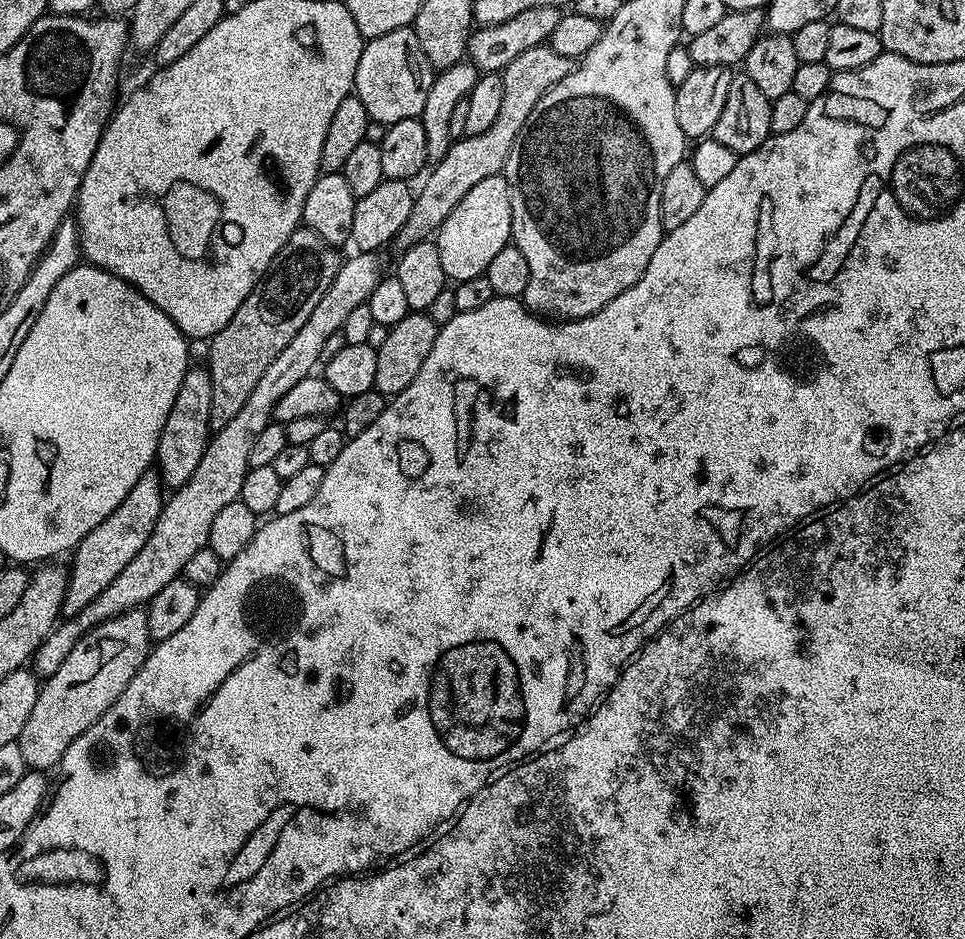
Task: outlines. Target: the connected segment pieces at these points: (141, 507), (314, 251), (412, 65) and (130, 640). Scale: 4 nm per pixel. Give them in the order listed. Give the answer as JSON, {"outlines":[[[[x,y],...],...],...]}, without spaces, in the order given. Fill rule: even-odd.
{"outlines":[[[[149,470],[134,482],[134,490],[122,498],[122,502],[111,512],[86,538],[82,538],[71,553],[72,564],[68,568],[68,585],[66,586],[66,598],[62,602],[62,613],[65,617],[77,616],[126,566],[134,559],[134,554],[146,546],[146,538],[154,534],[154,526],[164,509],[166,489],[161,481],[159,471]]],[[[303,226],[293,230],[282,250],[278,250],[270,262],[264,277],[256,283],[242,306],[238,306],[234,318],[222,326],[218,335],[211,337],[206,367],[212,383],[210,422],[213,429],[226,426],[226,422],[231,422],[242,411],[246,398],[250,398],[262,374],[266,374],[266,366],[282,354],[290,338],[302,330],[322,294],[330,290],[330,282],[334,282],[334,274],[338,274],[342,263],[342,256],[336,252],[339,251],[314,234],[314,230]]],[[[409,26],[390,30],[390,34],[382,34],[365,43],[362,58],[358,58],[354,94],[362,106],[366,106],[369,120],[389,125],[406,118],[418,118],[422,114],[433,79],[434,70],[418,43],[416,29]]],[[[143,607],[131,608],[85,632],[74,650],[66,654],[66,662],[41,683],[34,710],[30,710],[26,726],[22,726],[18,743],[29,769],[55,769],[66,750],[70,750],[70,742],[90,730],[118,702],[122,690],[130,686],[130,678],[144,665],[149,651],[148,614]]]]}

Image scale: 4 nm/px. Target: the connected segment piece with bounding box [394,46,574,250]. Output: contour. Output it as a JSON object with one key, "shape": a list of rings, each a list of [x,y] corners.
{"shape":[[[541,46],[518,54],[518,58],[514,58],[514,62],[510,62],[510,66],[504,68],[502,107],[498,110],[497,120],[487,130],[482,130],[482,134],[473,136],[466,134],[462,139],[454,140],[446,150],[446,158],[435,161],[431,165],[432,173],[430,168],[427,175],[423,177],[425,180],[420,192],[418,188],[415,193],[410,218],[406,218],[406,226],[398,230],[394,241],[395,247],[398,246],[397,249],[403,250],[414,246],[439,232],[450,210],[454,210],[454,206],[458,206],[458,202],[466,198],[466,193],[473,186],[478,186],[482,178],[499,176],[503,173],[506,162],[510,158],[510,150],[522,126],[526,126],[526,118],[530,118],[530,110],[534,110],[534,106],[538,106],[546,90],[562,82],[562,78],[566,78],[566,74],[570,74],[573,67],[573,61],[558,54],[551,46]]]}

